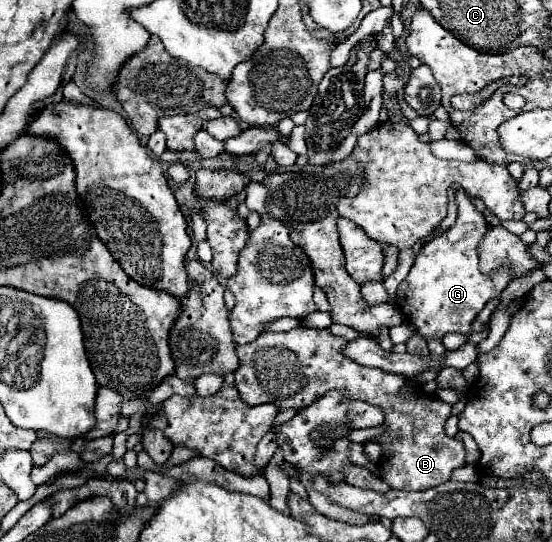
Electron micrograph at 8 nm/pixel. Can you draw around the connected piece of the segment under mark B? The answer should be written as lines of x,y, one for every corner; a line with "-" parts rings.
299,325
285,333
261,333
255,341
237,345
239,367
235,371
235,385
241,399
247,405
275,403
283,411
303,409
331,389
343,391
351,395
351,399
377,405
385,411
387,431
375,439
383,447
381,467
385,471
385,483
393,489
423,491
449,481
455,469
467,465
463,443
447,437
443,429
451,415
451,405
431,395
425,397
425,393
417,389
413,391
417,397
399,399
399,391
407,385
407,379
403,375
355,365
341,353
343,343
345,339
333,337
329,329
307,329

